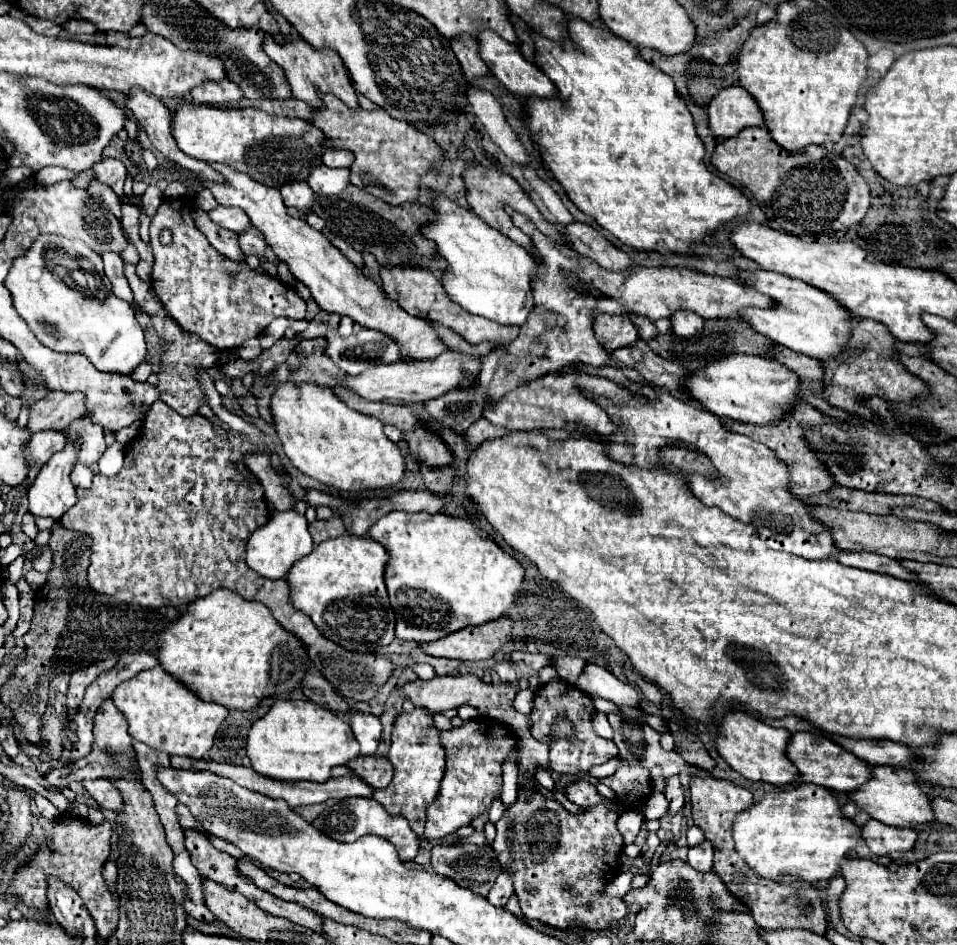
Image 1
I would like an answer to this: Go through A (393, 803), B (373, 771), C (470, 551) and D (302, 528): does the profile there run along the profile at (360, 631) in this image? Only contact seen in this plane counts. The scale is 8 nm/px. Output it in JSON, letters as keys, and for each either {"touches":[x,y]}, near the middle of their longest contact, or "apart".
{"A":"apart","B":"apart","C":{"touches":[385,581]},"D":{"touches":[298,560]}}

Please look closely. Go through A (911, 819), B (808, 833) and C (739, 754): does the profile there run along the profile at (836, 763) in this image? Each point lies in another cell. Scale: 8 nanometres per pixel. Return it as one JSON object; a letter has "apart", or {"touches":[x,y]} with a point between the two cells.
{"A":{"touches":[865,783]},"B":{"touches":[817,784]},"C":{"touches":[791,759]}}

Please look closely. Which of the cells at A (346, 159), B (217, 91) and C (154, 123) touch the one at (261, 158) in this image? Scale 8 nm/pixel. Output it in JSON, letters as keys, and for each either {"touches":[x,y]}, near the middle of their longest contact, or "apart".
{"A":{"touches":[322,155]},"B":{"touches":[209,105]},"C":{"touches":[180,148]}}

